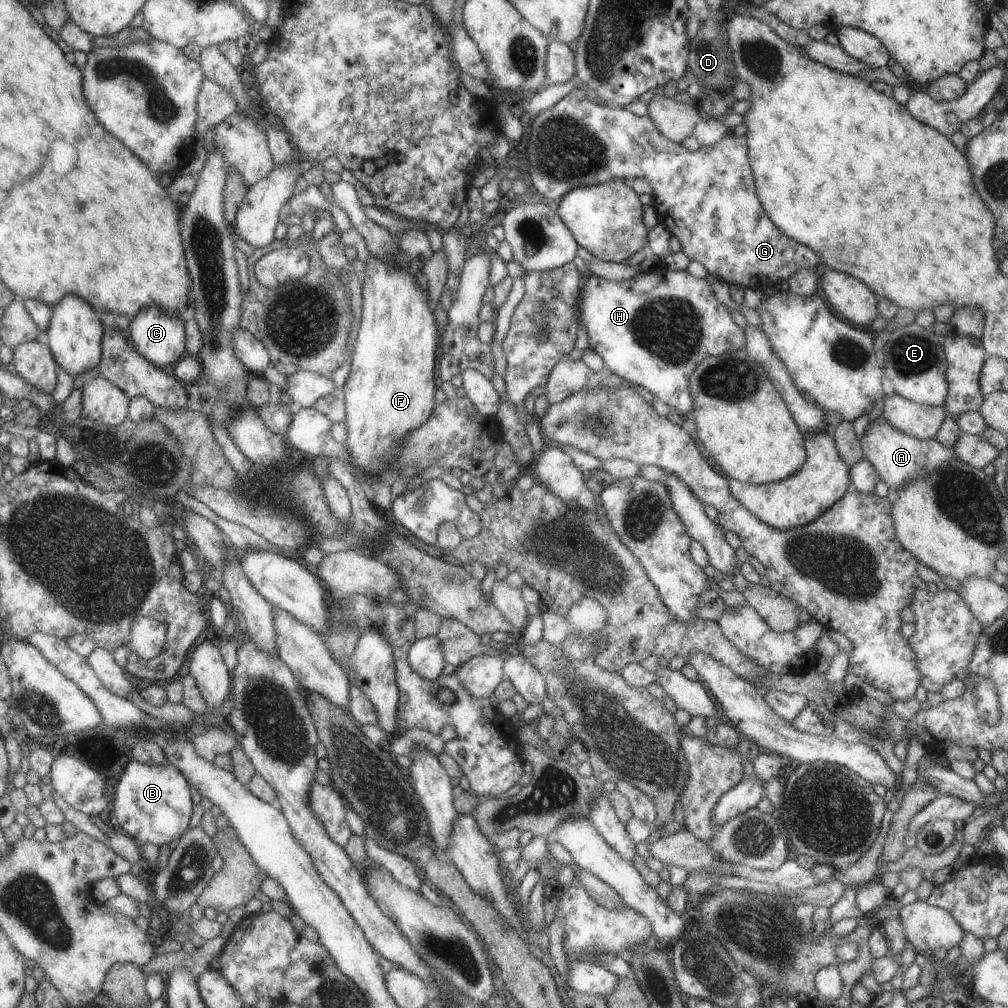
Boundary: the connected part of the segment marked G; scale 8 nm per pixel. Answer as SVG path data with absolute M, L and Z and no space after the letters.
M574 88L569 94L563 96L557 104L541 110L539 114L530 119L529 134L525 141L522 141L521 148L525 151L525 156L529 169L529 180L533 185L533 189L543 196L546 201L558 202L564 194L567 194L569 190L573 188L579 188L579 186L595 186L595 184L603 184L603 182L609 182L609 180L615 180L615 178L621 178L621 180L627 180L628 178L645 178L651 186L651 196L654 201L654 209L658 220L662 223L662 226L678 239L681 245L681 251L689 261L697 261L707 271L709 275L717 278L720 281L727 283L728 285L736 285L740 288L749 288L753 290L765 290L767 287L778 286L780 282L789 280L790 274L797 272L797 268L805 268L805 270L814 270L815 266L819 263L817 256L813 250L809 250L805 246L798 244L795 240L789 239L784 236L772 223L767 214L763 211L757 196L755 195L754 181L751 168L749 167L749 158L747 157L747 138L745 136L731 136L731 134L724 135L719 138L712 146L700 146L695 152L689 152L681 144L676 144L671 140L668 140L665 136L659 133L659 130L655 127L655 124L648 118L648 116L635 116L626 107L611 107L595 104L591 102L587 96L579 89Z

